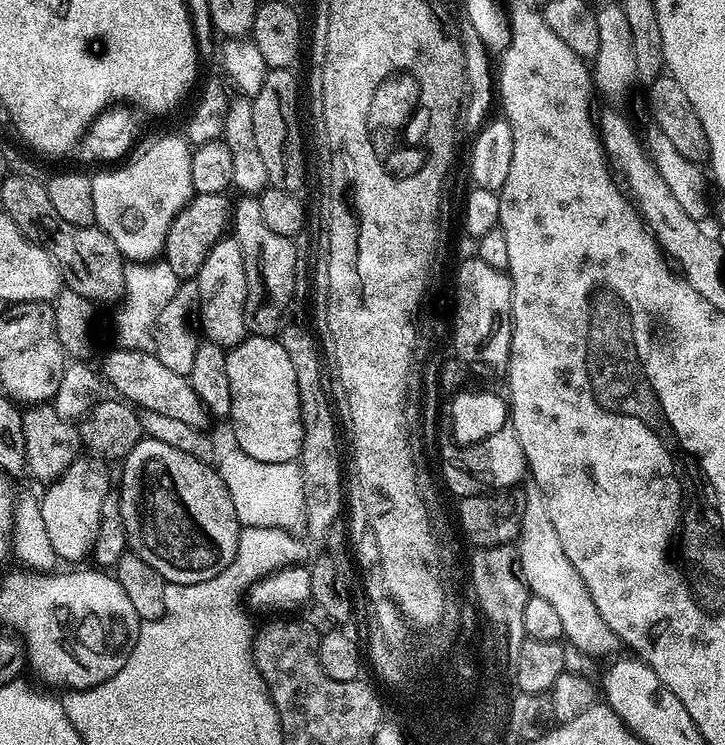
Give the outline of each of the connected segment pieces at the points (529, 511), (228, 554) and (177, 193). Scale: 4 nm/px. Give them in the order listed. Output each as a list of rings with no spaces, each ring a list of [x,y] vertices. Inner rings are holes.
[[[535,486],[525,487],[523,494],[526,510],[520,523],[518,551],[524,585],[531,595],[543,598],[560,615],[564,640],[569,645],[572,643],[588,656],[612,656],[621,651],[620,639],[614,630],[610,630],[610,626],[606,626],[602,614],[598,614],[598,606],[594,606],[594,598],[590,598],[590,590],[586,590],[582,574],[574,570],[574,562],[570,562],[570,558],[566,558],[566,550],[562,550],[562,542],[554,531],[554,522],[550,522],[550,510],[546,510],[546,498],[542,498]]]
[[[145,438],[130,450],[121,468],[124,469],[120,472],[118,485],[120,513],[128,536],[128,548],[135,556],[154,566],[154,570],[158,570],[170,584],[206,582],[206,578],[214,578],[230,566],[238,550],[242,526],[238,514],[234,514],[234,502],[230,502],[230,494],[219,471],[209,461],[182,454],[182,450],[174,450],[174,446],[166,446],[166,442]]]
[[[183,135],[152,136],[149,140],[141,139],[127,159],[111,169],[113,172],[100,172],[92,176],[95,227],[101,228],[114,242],[114,246],[118,246],[125,261],[151,262],[163,253],[170,222],[174,222],[174,218],[194,195],[190,182],[191,161],[192,148]]]

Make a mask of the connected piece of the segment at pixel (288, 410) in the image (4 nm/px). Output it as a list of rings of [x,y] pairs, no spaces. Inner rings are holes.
[[[245,336],[238,346],[227,349],[226,352],[226,378],[230,378],[230,398],[232,399],[232,436],[236,439],[235,447],[241,452],[250,454],[250,458],[258,458],[258,462],[296,462],[299,461],[302,450],[302,438],[304,437],[304,427],[302,426],[302,410],[298,402],[298,378],[294,378],[294,365],[290,363],[286,350],[281,346],[279,339],[270,336]]]

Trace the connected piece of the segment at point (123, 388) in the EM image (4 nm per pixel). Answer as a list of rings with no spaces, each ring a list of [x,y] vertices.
[[[117,347],[104,360],[102,376],[110,385],[117,397],[123,398],[127,403],[139,409],[154,414],[167,414],[170,418],[178,418],[186,422],[186,426],[194,426],[201,430],[207,429],[210,423],[208,407],[194,394],[187,376],[170,370],[158,362],[155,352]]]

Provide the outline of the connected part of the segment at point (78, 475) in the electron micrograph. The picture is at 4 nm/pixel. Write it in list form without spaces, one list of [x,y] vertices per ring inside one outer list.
[[[84,454],[53,484],[43,489],[44,496],[39,497],[42,522],[46,526],[46,535],[50,537],[50,546],[54,546],[54,554],[61,561],[84,560],[92,556],[92,547],[98,538],[98,526],[102,522],[102,502],[110,491],[108,468],[105,461]]]

